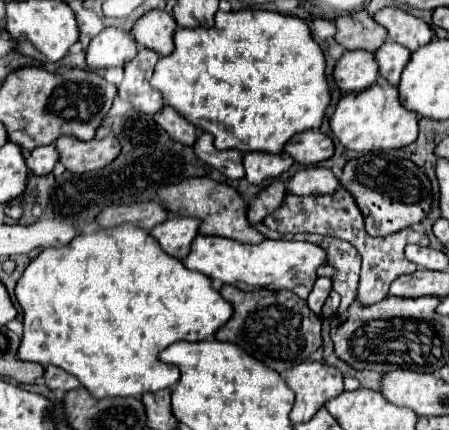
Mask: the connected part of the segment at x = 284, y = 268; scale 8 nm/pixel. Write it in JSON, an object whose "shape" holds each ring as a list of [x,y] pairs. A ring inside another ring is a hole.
{"shape":[[[196,236],[182,264],[212,278],[212,287],[215,290],[220,290],[226,284],[242,290],[286,288],[306,300],[316,280],[316,268],[324,264],[324,250],[320,250],[320,246],[316,244],[296,240],[264,240],[260,244],[240,244],[236,240],[220,236]]]}

